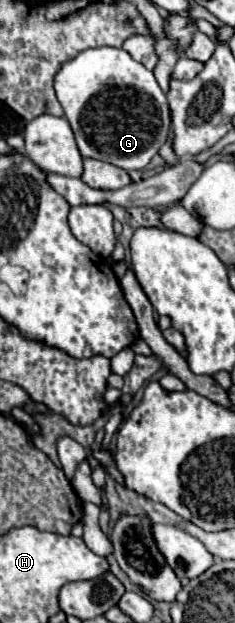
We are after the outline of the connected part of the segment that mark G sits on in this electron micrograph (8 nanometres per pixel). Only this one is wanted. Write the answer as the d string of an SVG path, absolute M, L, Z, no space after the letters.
M97 47L97 49L85 49L75 59L67 61L55 77L55 91L57 99L65 109L65 119L69 121L77 147L83 157L99 159L111 165L117 165L125 171L131 169L145 169L151 157L159 151L159 147L167 141L169 133L169 105L167 97L161 91L153 71L137 63L127 51L115 49L115 47Z

